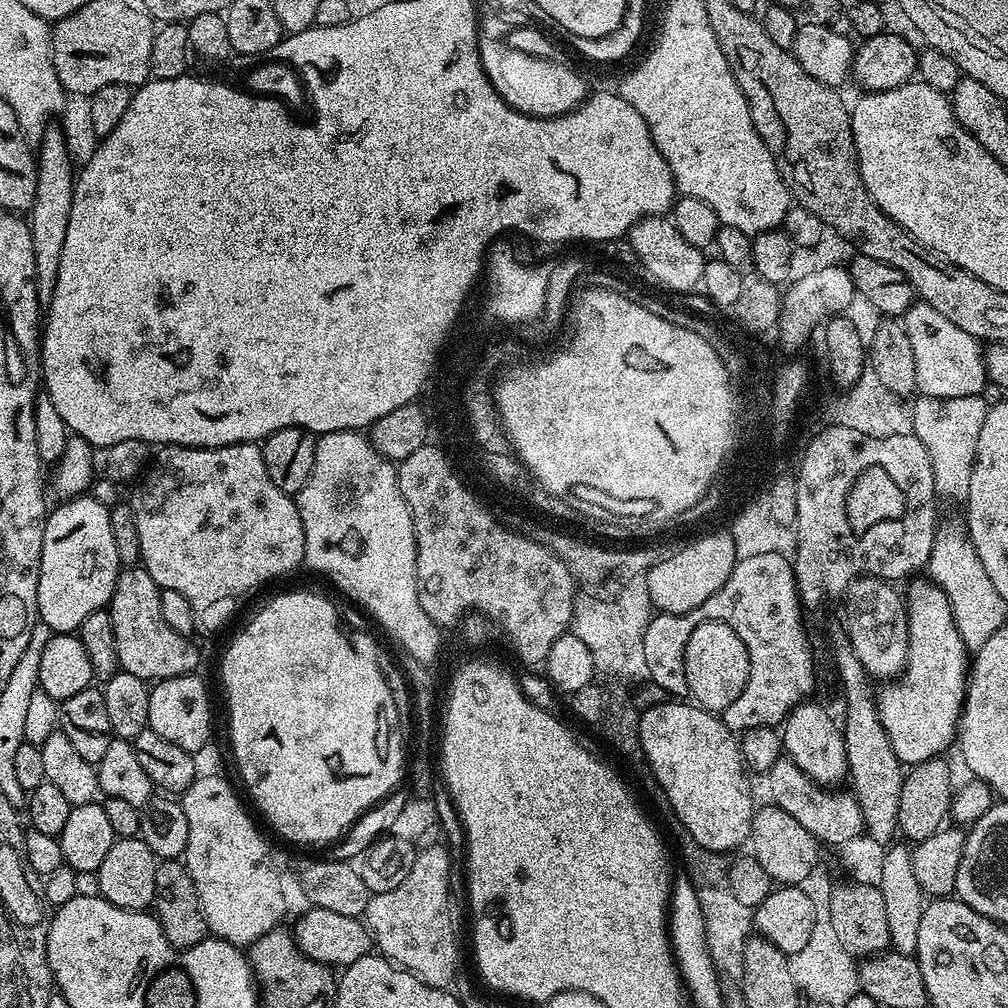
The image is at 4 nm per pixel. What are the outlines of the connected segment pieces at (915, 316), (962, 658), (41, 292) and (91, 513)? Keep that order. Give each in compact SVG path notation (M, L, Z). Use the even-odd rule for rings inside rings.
M913 302L904 311L902 323L906 338L910 338L910 350L914 350L914 374L920 396L966 398L983 393L988 371L984 369L985 349L981 341L954 326L954 322L938 314L934 306L923 302Z
M913 579L907 585L908 657L904 663L904 671L891 682L885 683L881 687L884 689L879 689L876 697L876 709L890 738L890 746L894 746L894 754L904 766L947 753L948 743L951 740L953 743L958 736L960 710L964 706L964 690L968 686L970 675L970 652L962 642L962 634L958 634L954 614L950 610L944 591L932 583L931 579L920 579Z
M48 126L43 129L44 137L38 144L36 156L37 188L30 209L28 229L34 242L34 270L36 271L36 297L41 305L52 302L54 282L58 282L58 266L62 262L62 245L66 242L66 225L70 223L70 206L72 205L72 186L74 168L68 157L68 144L64 141L64 132L60 128Z
M81 494L65 499L48 513L46 530L42 534L42 562L38 578L39 623L45 624L54 634L72 634L90 618L90 614L107 609L112 601L116 579L120 577L122 565L118 550L114 550L114 534L110 534L109 508L102 506L90 494Z

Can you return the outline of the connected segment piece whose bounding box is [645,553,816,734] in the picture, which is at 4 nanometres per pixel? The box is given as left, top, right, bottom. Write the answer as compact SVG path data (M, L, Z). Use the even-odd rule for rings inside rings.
M768 553L737 559L733 572L725 584L712 597L706 598L702 606L681 616L653 615L645 636L646 666L649 667L650 680L664 687L673 697L683 697L685 690L682 686L681 651L684 641L688 640L688 635L699 621L705 621L711 617L726 618L737 628L738 635L742 637L745 652L751 655L751 677L739 699L736 699L735 703L722 713L725 726L731 728L733 733L739 734L748 728L783 725L784 719L788 717L793 706L803 704L813 695L812 691L816 688L816 660L812 657L812 644L808 641L807 630L804 629L804 613L806 613L805 609L796 590L793 561L787 555Z

